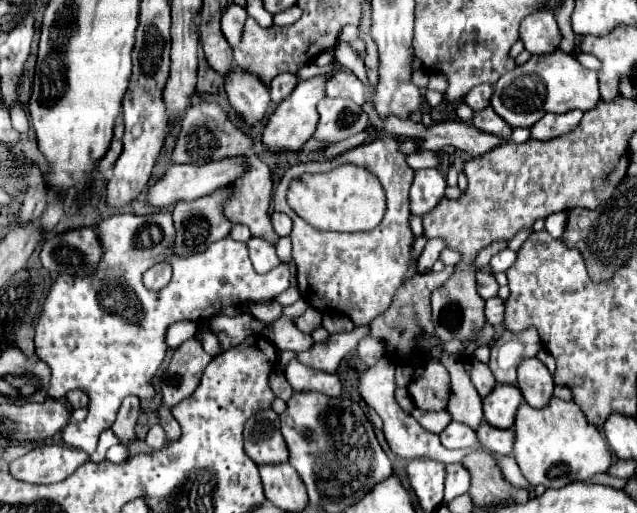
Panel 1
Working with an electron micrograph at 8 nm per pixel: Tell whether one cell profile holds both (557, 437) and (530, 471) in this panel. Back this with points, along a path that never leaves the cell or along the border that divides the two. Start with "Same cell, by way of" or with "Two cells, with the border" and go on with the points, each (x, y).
Same cell, by way of (538, 454)

